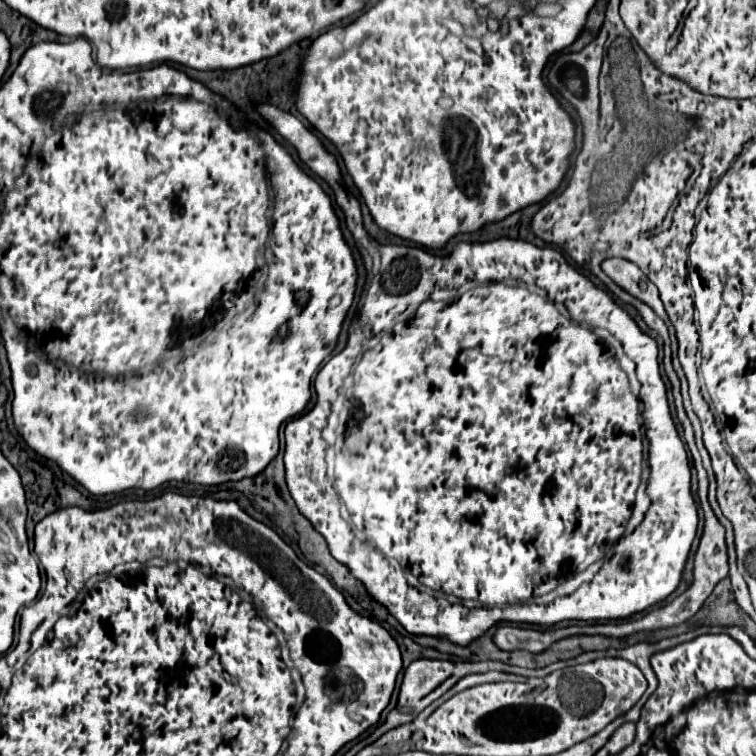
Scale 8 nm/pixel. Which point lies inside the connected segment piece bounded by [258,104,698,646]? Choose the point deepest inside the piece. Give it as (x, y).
(497, 505)

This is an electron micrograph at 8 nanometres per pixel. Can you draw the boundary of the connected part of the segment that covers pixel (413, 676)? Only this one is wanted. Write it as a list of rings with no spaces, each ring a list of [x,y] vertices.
[[[430,658],[412,660],[410,666],[404,670],[404,678],[402,678],[396,708],[386,716],[386,722],[370,734],[366,744],[374,742],[386,730],[396,728],[404,722],[410,722],[414,718],[410,714],[410,708],[416,702],[420,702],[426,694],[430,694],[436,686],[440,686],[446,678],[450,678],[452,672],[454,672],[454,666],[456,664],[450,662],[450,660],[430,660]]]

